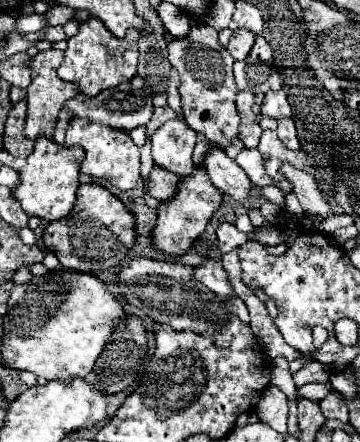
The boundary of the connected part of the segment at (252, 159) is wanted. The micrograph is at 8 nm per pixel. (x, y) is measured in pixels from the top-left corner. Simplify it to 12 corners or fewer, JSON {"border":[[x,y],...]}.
{"border":[[244,148],[234,162],[254,186],[272,186],[258,148]]}

